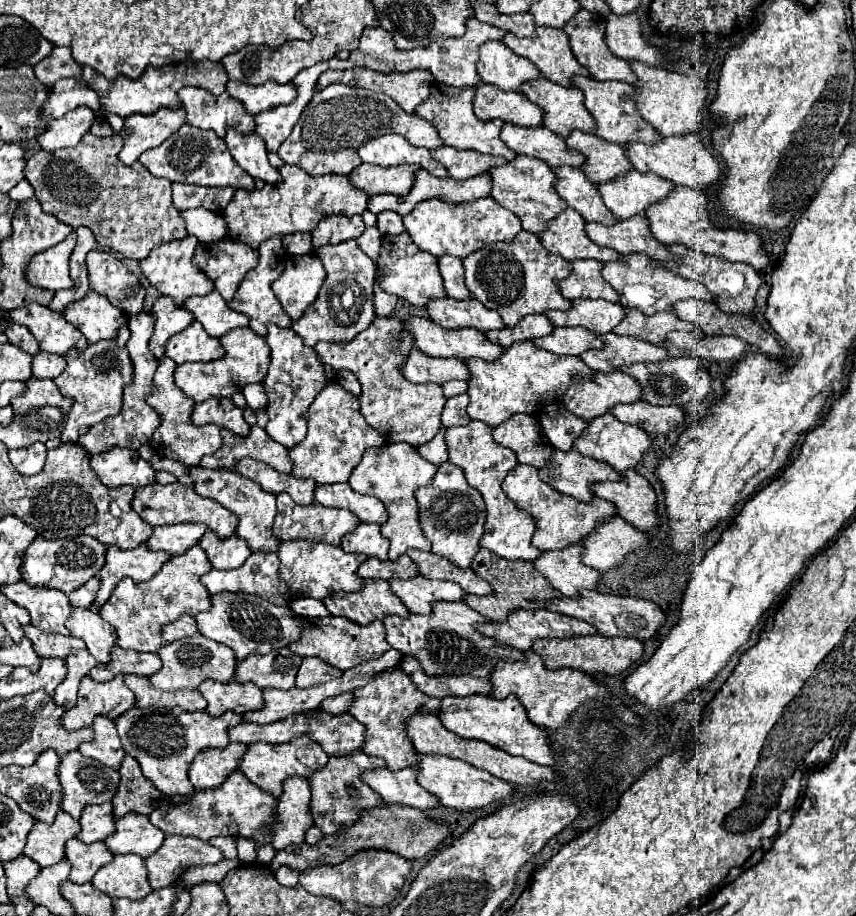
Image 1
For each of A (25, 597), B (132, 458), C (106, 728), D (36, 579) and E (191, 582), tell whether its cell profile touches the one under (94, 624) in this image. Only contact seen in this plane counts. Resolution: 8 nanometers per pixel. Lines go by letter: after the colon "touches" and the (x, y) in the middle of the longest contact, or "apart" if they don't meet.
A: touches (66, 621)
B: apart
C: apart
D: apart
E: touches (110, 626)

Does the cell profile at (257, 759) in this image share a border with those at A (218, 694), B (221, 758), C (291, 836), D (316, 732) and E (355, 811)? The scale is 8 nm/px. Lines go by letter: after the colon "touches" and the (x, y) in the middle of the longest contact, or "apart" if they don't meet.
A: apart
B: touches (242, 757)
C: touches (287, 778)
D: touches (291, 740)
E: touches (321, 768)

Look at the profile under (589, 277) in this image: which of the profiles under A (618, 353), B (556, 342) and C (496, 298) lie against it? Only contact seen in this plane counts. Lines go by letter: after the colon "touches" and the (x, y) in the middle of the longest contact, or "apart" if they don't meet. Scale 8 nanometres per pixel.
A: apart
B: apart
C: touches (561, 280)

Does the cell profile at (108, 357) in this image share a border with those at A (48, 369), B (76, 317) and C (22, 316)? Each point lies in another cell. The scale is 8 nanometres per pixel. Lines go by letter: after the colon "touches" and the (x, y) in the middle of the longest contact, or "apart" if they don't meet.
A: touches (63, 370)
B: touches (109, 339)
C: touches (77, 350)

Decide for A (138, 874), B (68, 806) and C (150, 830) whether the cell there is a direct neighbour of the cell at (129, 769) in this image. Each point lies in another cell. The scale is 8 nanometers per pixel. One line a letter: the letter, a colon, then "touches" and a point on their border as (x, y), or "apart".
A: apart
B: touches (118, 785)
C: touches (134, 812)

